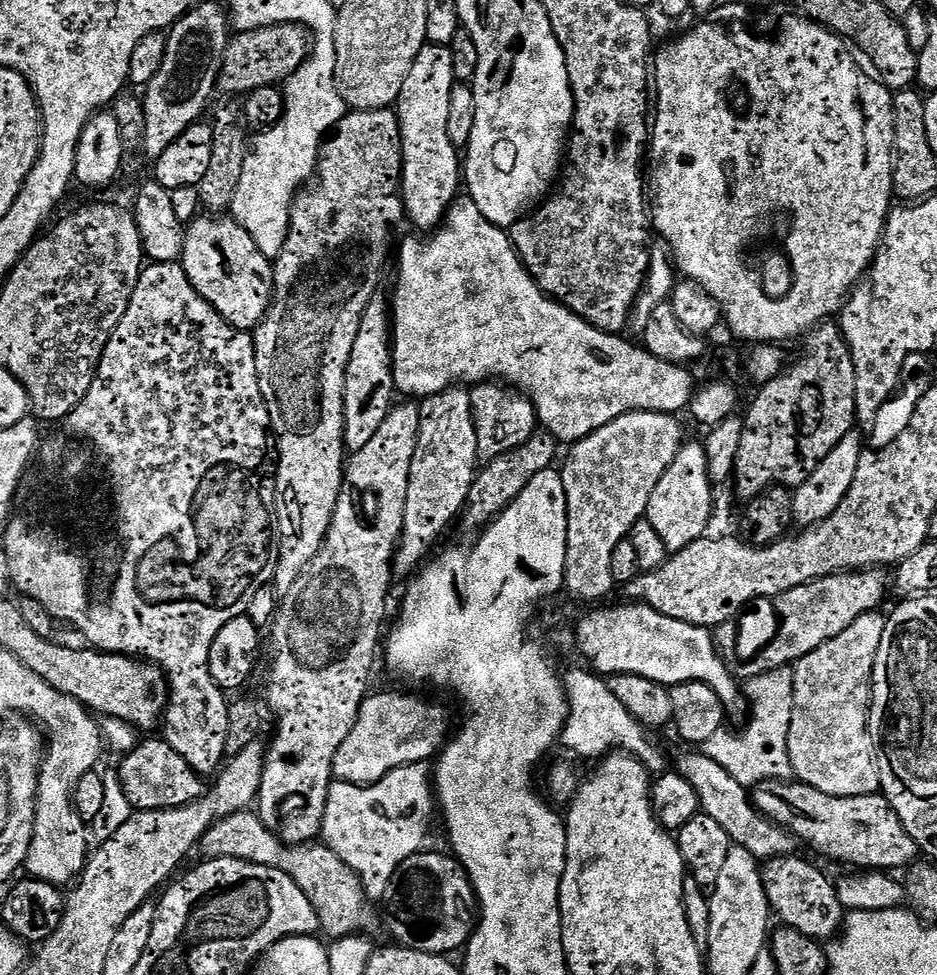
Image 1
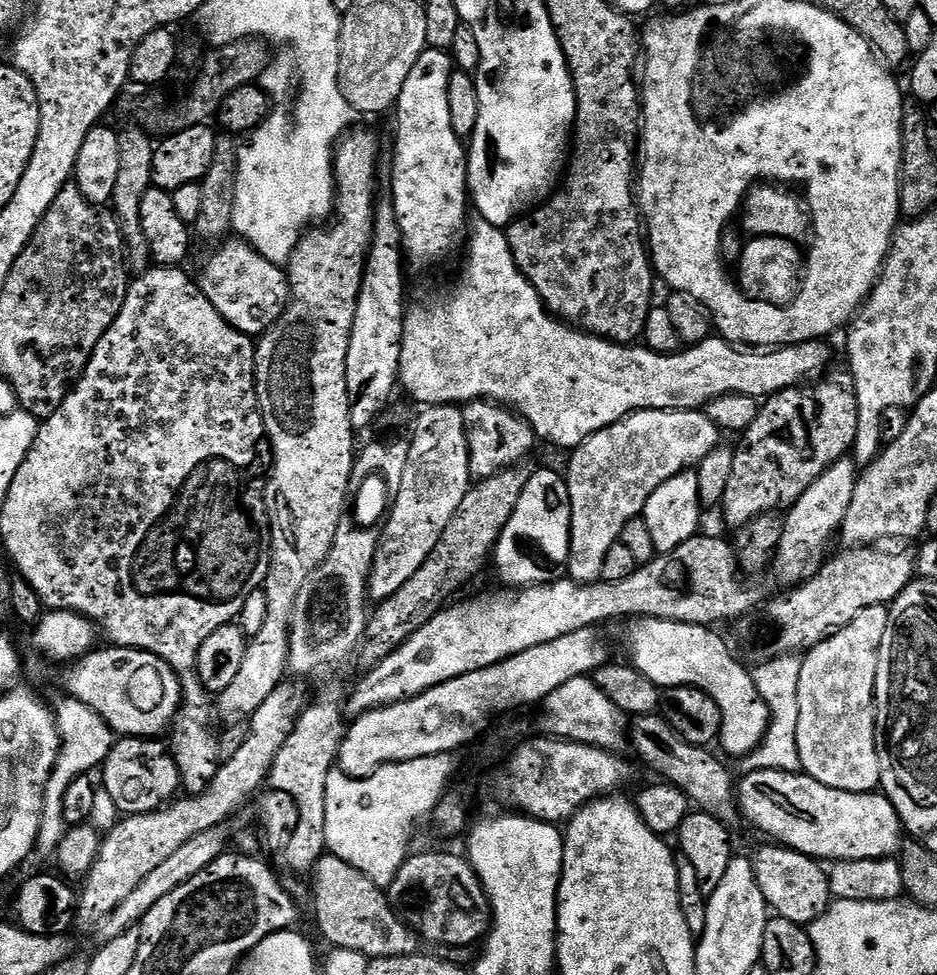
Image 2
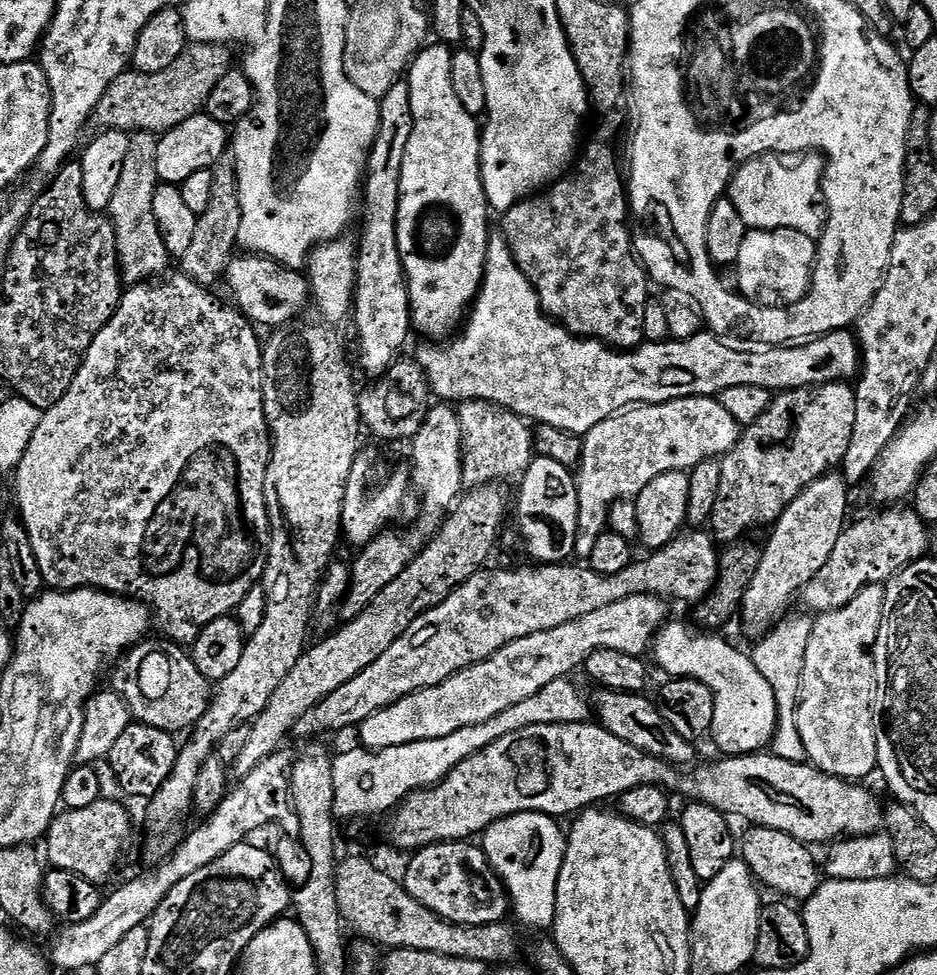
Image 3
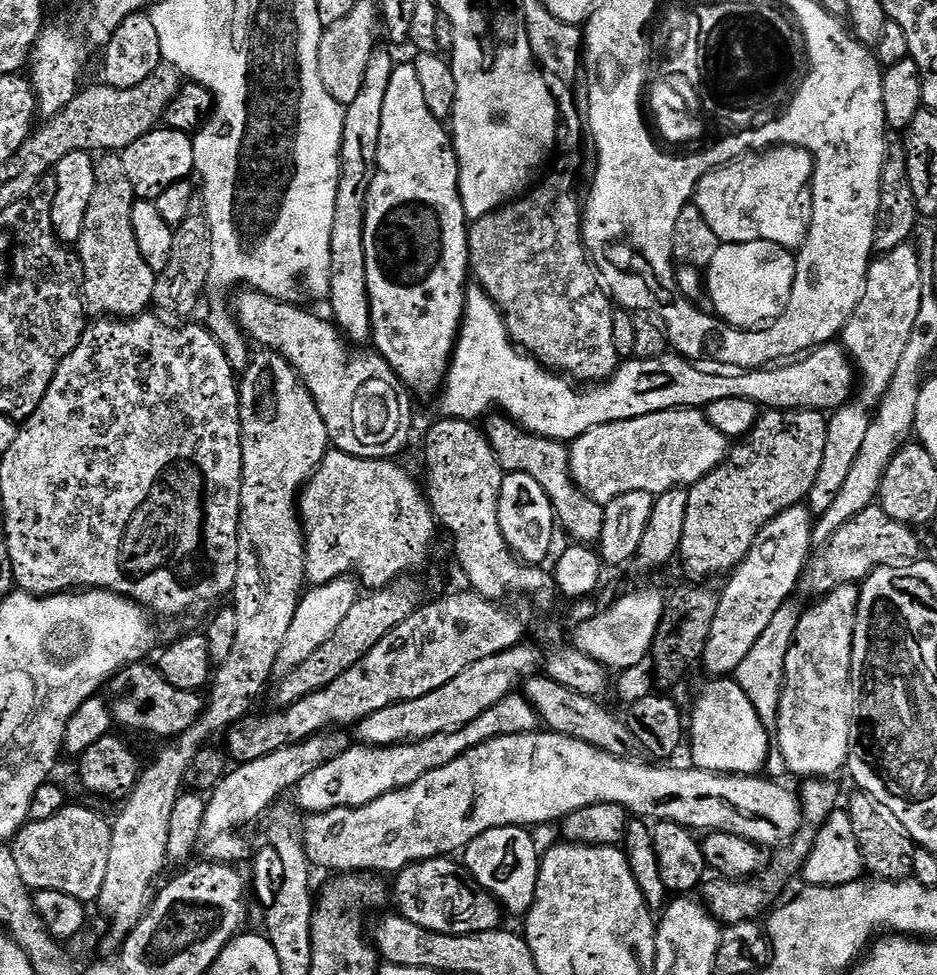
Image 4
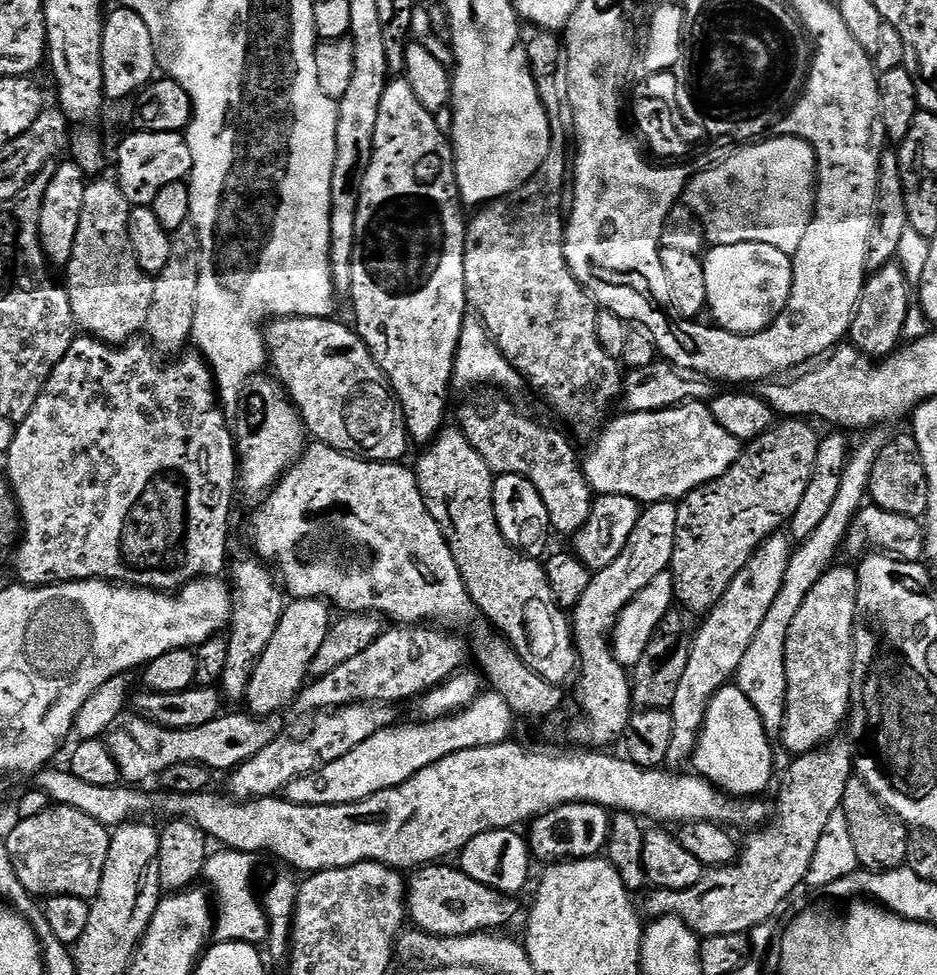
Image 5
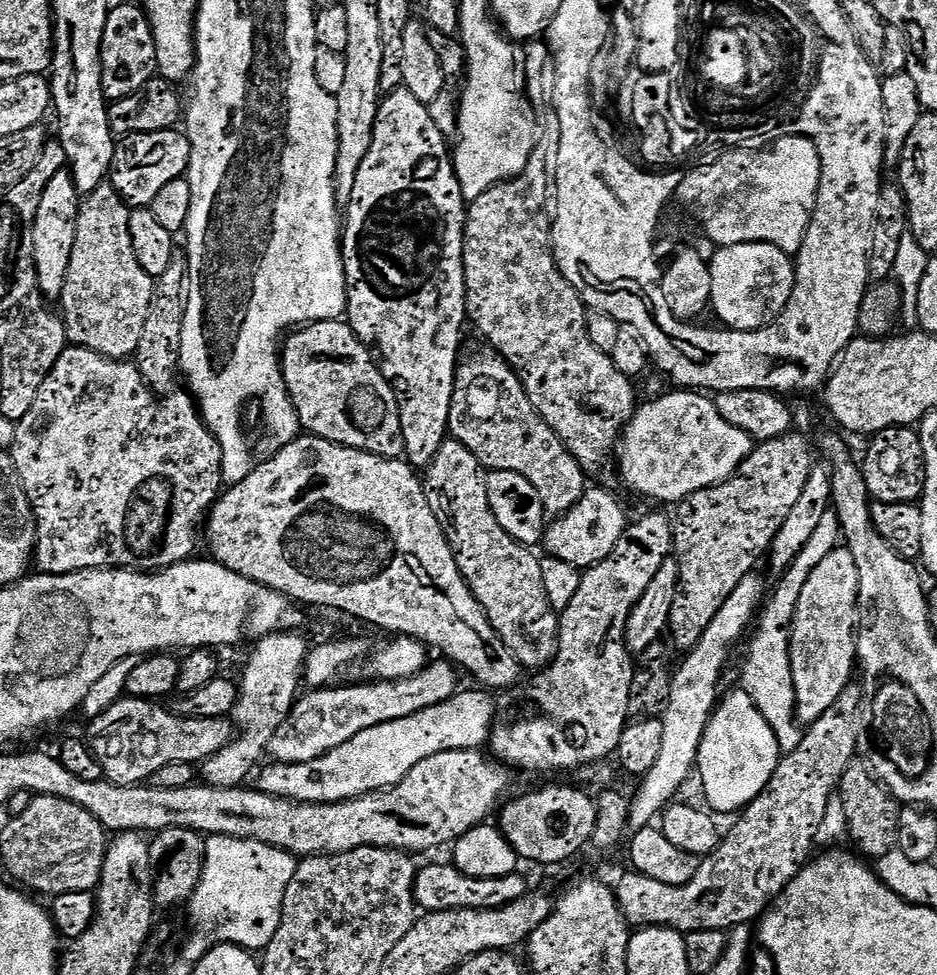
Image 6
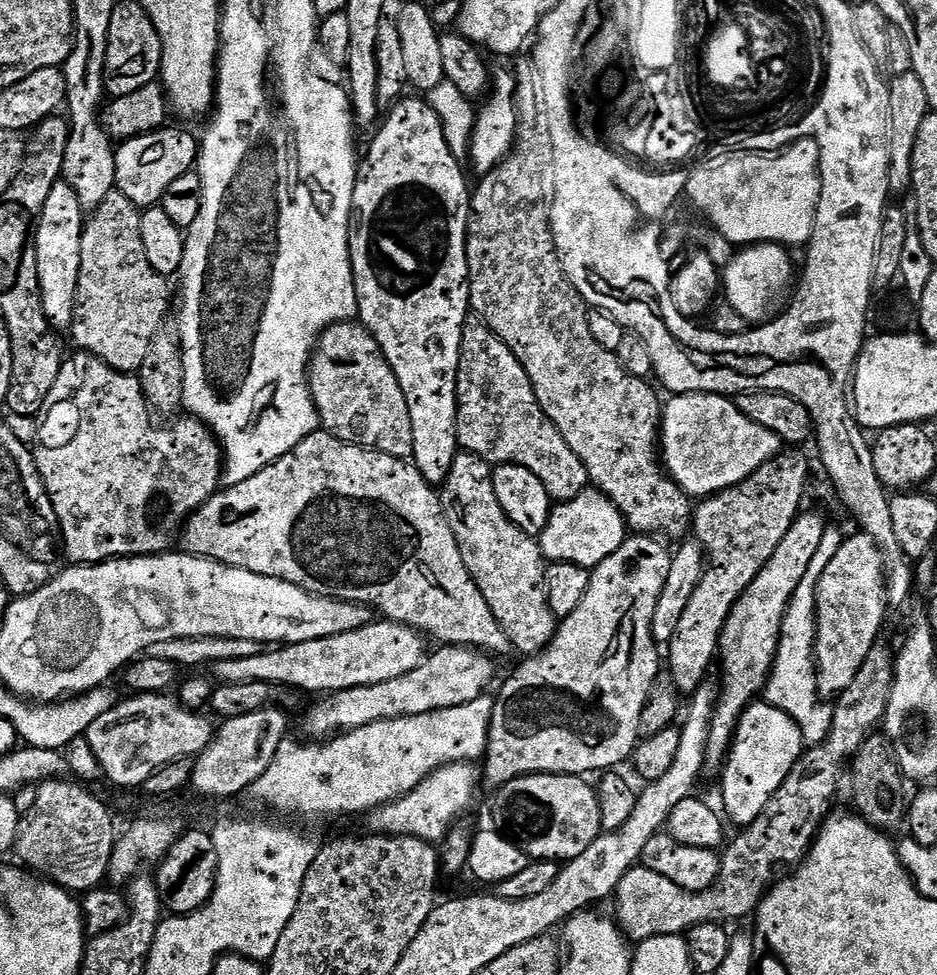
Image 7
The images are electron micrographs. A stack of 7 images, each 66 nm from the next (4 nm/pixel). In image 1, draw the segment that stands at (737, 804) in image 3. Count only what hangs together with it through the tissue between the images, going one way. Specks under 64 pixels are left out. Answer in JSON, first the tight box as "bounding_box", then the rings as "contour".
{"bounding_box":[751,780,918,870],"contour":[[[766,780],[751,789],[752,803],[763,816],[769,816],[776,824],[791,832],[801,845],[809,844],[816,852],[841,860],[844,864],[857,864],[860,870],[907,869],[917,859],[918,849],[914,838],[908,833],[890,802],[882,794],[875,796],[831,796],[814,790],[814,786],[786,780]]]}

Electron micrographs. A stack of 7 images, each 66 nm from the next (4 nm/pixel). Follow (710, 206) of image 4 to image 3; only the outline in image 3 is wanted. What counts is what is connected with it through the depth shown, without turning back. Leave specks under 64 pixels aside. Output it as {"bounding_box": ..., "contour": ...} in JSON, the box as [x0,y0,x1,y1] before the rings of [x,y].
{"bounding_box":[728,156,816,228],"contour":[[[808,156],[808,164],[800,164],[800,168],[784,168],[775,159],[764,163],[748,164],[740,176],[736,176],[736,188],[728,186],[732,196],[736,196],[736,208],[740,208],[740,216],[748,220],[748,224],[796,224],[796,228],[808,228],[808,220],[803,220],[804,208],[809,208],[814,197],[804,196],[808,184],[804,180],[816,172],[816,161]]]}

